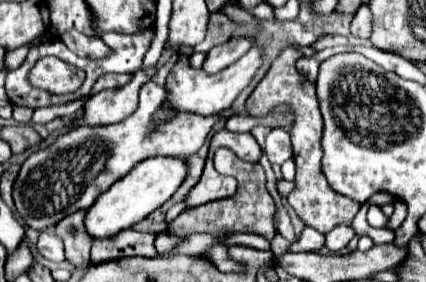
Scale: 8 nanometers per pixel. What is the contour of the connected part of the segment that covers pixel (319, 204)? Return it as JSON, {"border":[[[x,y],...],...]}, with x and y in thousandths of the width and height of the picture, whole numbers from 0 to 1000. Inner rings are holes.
{"border":[[[690,174],[657,181],[657,195],[638,216],[620,280],[601,301],[601,316],[582,344],[577,394],[582,394],[582,408],[596,408],[596,415],[624,415],[648,379],[676,379],[690,401],[690,436],[685,436],[676,472],[685,479],[690,571],[695,571],[700,599],[695,599],[695,670],[676,691],[676,720],[690,734],[695,762],[714,784],[714,798],[737,805],[751,826],[770,826],[779,805],[789,805],[798,791],[822,798],[831,762],[845,741],[845,720],[822,706],[822,699],[784,684],[775,670],[765,628],[756,621],[756,599],[751,599],[756,408],[751,408],[751,387],[746,387],[737,301],[728,287],[718,287],[709,266],[700,266],[700,252],[690,245],[690,223],[695,223],[700,202],[704,202],[704,188],[690,181]]]}

